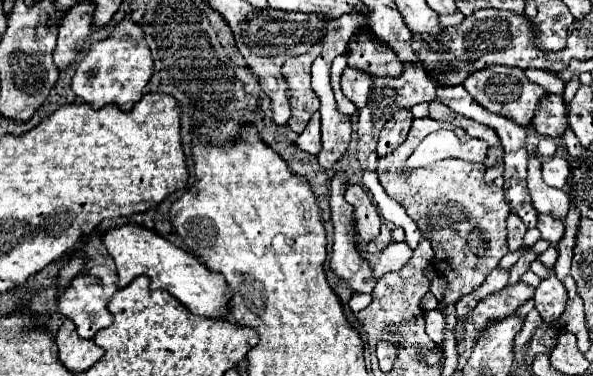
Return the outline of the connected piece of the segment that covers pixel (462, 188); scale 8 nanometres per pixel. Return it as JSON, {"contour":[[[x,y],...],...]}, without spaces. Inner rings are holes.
{"contour":[[[431,117],[415,119],[405,143],[401,143],[387,157],[379,157],[377,175],[385,191],[405,207],[407,215],[417,223],[421,233],[431,239],[433,251],[435,251],[433,265],[449,283],[443,295],[443,301],[457,303],[461,295],[475,291],[485,281],[485,277],[499,265],[501,257],[509,251],[505,241],[505,219],[511,211],[509,211],[509,203],[505,201],[503,189],[495,185],[487,185],[483,181],[483,175],[485,175],[483,163],[475,165],[475,163],[463,163],[459,159],[445,159],[433,165],[409,171],[407,175],[401,177],[401,163],[415,151],[421,139],[425,139],[431,131],[437,131],[437,129],[443,129],[443,127],[440,127],[440,122],[433,121]],[[473,227],[485,231],[485,237],[491,243],[483,259],[477,259],[465,243],[467,233]]]}

